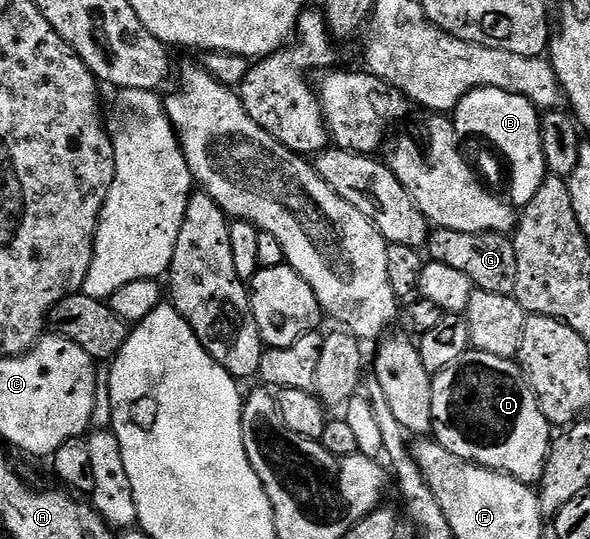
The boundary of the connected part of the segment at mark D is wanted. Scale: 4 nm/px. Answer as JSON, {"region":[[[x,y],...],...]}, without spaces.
{"region":[[[470,350],[462,354],[454,366],[446,366],[446,370],[432,376],[431,435],[439,444],[446,446],[446,450],[458,454],[458,458],[492,468],[495,472],[505,472],[518,482],[536,486],[540,483],[544,464],[552,451],[554,428],[549,424],[546,414],[542,414],[538,398],[515,359],[507,360],[498,358],[498,354]]]}

